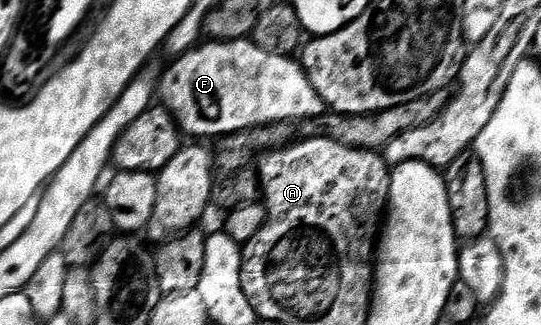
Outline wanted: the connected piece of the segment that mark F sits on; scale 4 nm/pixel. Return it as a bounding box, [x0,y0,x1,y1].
[159,38,327,138]

